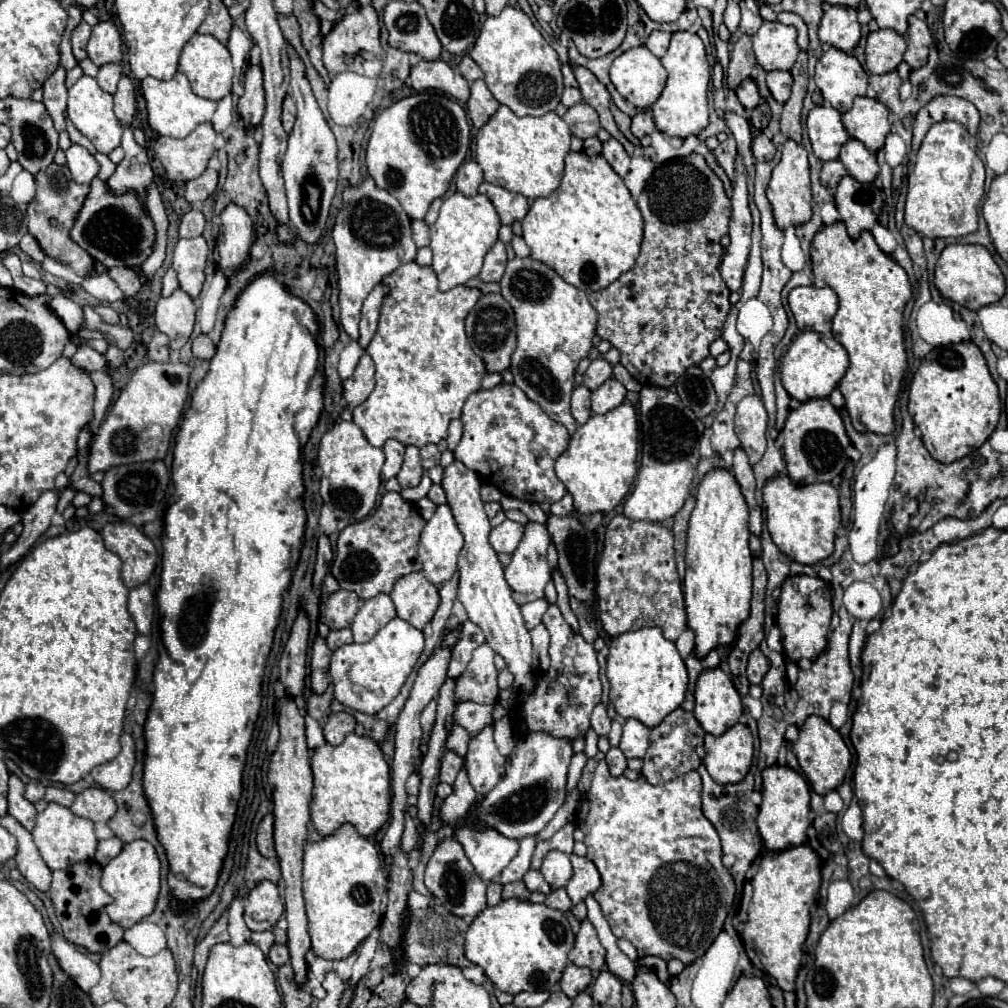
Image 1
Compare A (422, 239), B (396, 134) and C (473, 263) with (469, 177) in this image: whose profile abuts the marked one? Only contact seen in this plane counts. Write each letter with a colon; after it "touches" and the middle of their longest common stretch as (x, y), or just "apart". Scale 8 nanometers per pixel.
A: apart
B: touches (458, 167)
C: touches (466, 195)

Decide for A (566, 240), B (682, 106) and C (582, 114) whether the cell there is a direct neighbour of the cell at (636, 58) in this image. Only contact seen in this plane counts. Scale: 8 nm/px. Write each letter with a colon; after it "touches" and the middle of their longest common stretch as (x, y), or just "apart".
A: apart
B: touches (665, 83)
C: apart

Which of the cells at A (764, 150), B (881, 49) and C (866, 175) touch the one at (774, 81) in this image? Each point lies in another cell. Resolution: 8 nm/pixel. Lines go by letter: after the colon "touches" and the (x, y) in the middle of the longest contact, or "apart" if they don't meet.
A: apart
B: apart
C: apart

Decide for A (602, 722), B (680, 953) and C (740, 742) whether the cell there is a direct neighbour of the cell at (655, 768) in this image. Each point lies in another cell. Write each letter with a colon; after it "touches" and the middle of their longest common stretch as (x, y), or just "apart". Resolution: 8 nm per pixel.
A: apart
B: touches (665, 781)
C: touches (703, 748)

